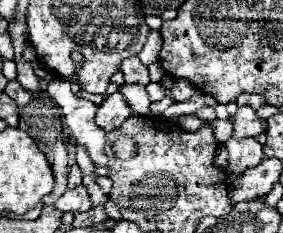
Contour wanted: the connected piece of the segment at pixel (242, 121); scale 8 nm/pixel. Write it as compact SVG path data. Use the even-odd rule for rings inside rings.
M238 108L238 112L234 116L230 116L232 120L232 126L234 126L234 132L232 132L232 138L240 140L240 138L248 138L248 136L258 136L262 134L262 122L258 116L256 116L256 110L252 108Z

